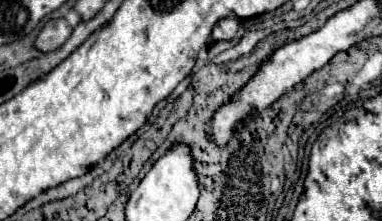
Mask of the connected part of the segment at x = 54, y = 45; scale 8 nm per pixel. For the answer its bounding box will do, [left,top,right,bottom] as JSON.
[35,19,71,53]

